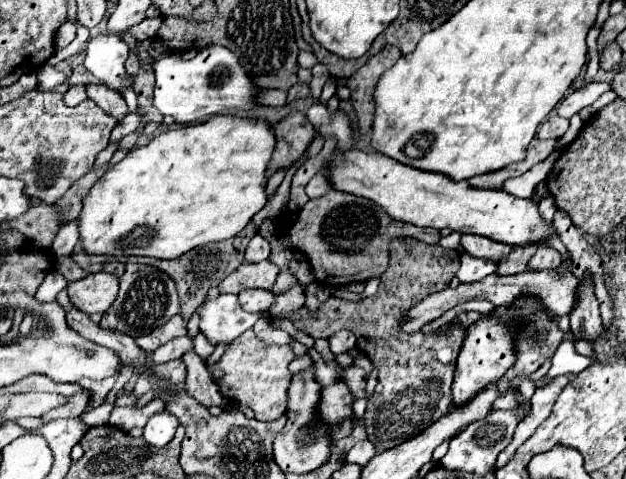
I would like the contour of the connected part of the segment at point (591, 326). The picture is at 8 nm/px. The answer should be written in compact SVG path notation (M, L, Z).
M585 273L585 279L579 281L579 295L569 317L571 317L571 331L575 333L575 339L593 341L603 333L599 301L593 291L591 273Z

